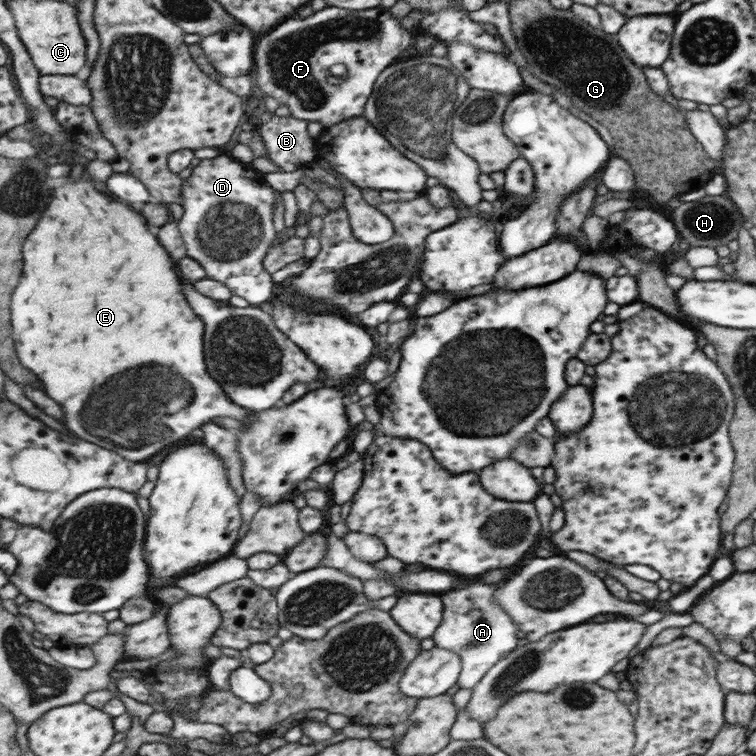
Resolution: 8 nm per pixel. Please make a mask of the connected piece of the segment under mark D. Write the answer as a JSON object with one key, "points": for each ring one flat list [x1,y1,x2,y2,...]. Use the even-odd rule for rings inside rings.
{"points":[[223,151,214,158,200,160,192,168,190,176,183,180,182,197,179,198,183,214,176,223,185,254,203,267,207,278,222,282,231,294,241,296,252,306,261,307,261,302,265,302,273,290,273,282,261,266,261,258,275,238,271,224,273,191,250,164,239,163]]}

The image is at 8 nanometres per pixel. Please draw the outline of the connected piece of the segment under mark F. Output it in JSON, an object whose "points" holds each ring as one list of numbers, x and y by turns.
{"points":[[327,6,315,11,310,16,285,18,279,26,263,36,255,45,254,61,257,86,261,92,274,98,278,105,289,109,289,116,303,119,307,122,320,122,322,128,327,128,337,122,359,116,366,106,373,88,375,78,381,70,393,64,393,60,403,52,415,38,414,28,403,28,399,18,393,18,385,8,369,10,345,10]]}

